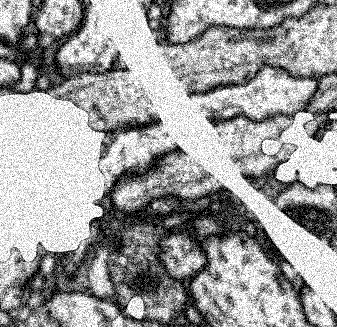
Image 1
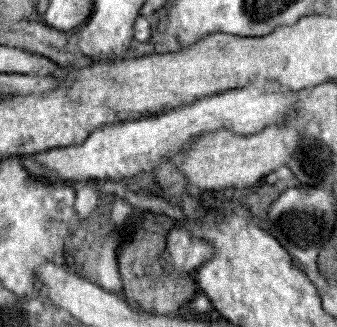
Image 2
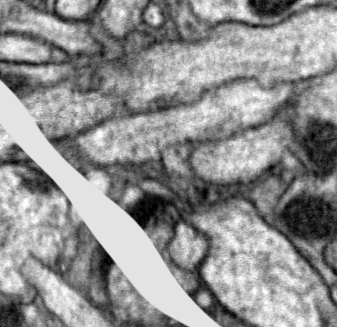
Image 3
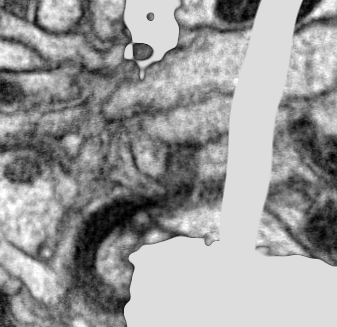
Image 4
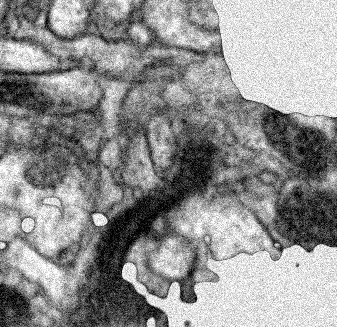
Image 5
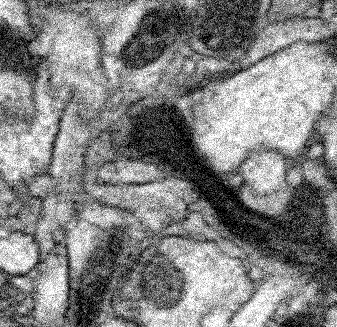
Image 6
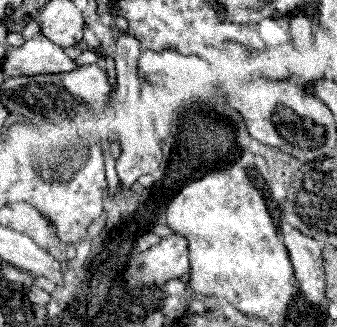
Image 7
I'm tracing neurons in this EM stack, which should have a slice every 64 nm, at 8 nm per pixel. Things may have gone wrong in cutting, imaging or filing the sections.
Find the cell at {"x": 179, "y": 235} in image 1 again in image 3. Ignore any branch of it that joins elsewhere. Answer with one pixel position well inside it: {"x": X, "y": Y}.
{"x": 188, "y": 249}

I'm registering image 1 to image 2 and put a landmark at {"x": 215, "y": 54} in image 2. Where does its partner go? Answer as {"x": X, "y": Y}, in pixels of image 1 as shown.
{"x": 223, "y": 46}

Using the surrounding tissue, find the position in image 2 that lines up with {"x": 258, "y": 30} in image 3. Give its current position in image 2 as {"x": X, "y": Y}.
{"x": 249, "y": 41}

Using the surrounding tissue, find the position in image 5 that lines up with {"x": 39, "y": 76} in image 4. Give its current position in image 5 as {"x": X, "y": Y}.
{"x": 49, "y": 78}

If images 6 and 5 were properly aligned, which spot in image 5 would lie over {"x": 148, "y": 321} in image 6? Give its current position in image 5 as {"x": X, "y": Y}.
{"x": 10, "y": 154}

